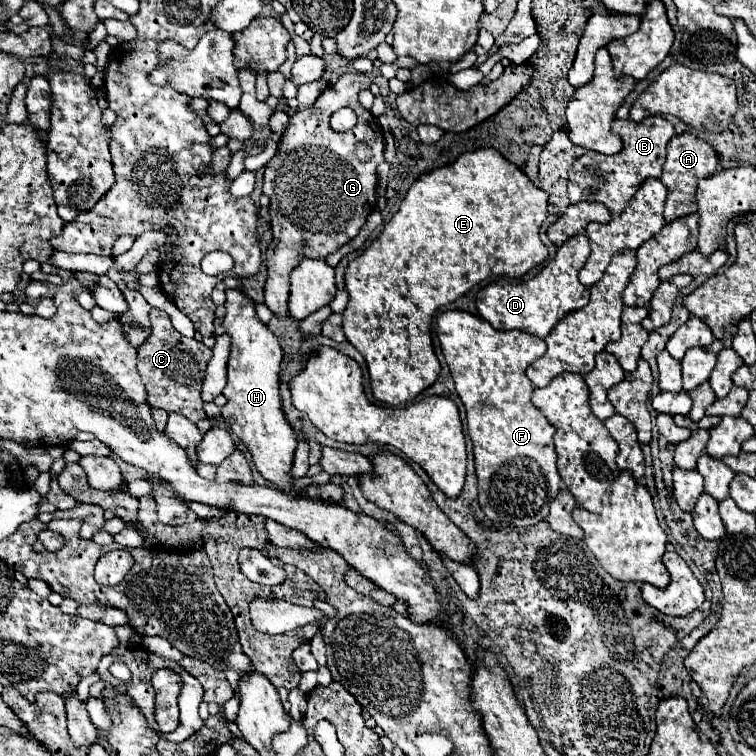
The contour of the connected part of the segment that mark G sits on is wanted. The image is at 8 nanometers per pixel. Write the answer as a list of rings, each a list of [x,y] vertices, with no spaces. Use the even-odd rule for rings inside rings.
[[[354,72],[354,74],[342,74],[338,78],[338,82],[326,86],[312,108],[298,110],[290,118],[290,124],[288,124],[288,128],[282,134],[282,140],[280,140],[280,146],[278,146],[276,154],[266,164],[262,192],[270,198],[272,236],[274,238],[272,238],[272,242],[268,246],[268,254],[266,254],[268,278],[266,278],[266,288],[264,288],[264,296],[266,296],[264,304],[278,318],[286,318],[288,316],[290,272],[300,264],[300,260],[304,260],[304,258],[324,260],[330,252],[338,250],[350,238],[354,238],[360,232],[360,228],[364,226],[368,214],[376,208],[376,188],[378,188],[376,166],[380,162],[384,162],[384,136],[382,136],[382,128],[380,128],[378,120],[366,108],[362,108],[360,102],[358,102],[360,90],[370,88],[370,84],[372,84],[372,80],[366,74]],[[344,106],[348,106],[348,108],[352,108],[356,112],[358,124],[352,130],[348,130],[348,132],[334,132],[330,128],[330,116],[336,110],[344,108]],[[360,142],[364,142],[372,150],[372,158],[366,160],[366,162],[358,160],[356,154],[354,154],[356,144],[360,144]],[[302,240],[306,240],[308,246],[300,246]]]

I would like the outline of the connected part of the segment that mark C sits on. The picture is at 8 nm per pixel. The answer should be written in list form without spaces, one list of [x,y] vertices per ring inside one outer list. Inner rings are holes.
[[[154,308],[150,312],[150,322],[152,322],[152,334],[146,338],[142,348],[138,348],[138,372],[142,376],[148,394],[146,402],[166,412],[178,412],[192,422],[206,418],[206,412],[202,410],[200,384],[212,350],[206,348],[202,342],[186,338],[178,330],[174,330],[170,318],[162,310]],[[184,372],[188,372],[190,376]]]

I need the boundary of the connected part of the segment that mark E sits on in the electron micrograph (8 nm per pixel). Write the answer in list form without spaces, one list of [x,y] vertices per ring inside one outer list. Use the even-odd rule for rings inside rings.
[[[482,148],[478,152],[468,152],[466,156],[460,156],[454,164],[436,168],[424,176],[420,176],[408,190],[406,198],[400,204],[400,210],[392,216],[390,222],[384,224],[382,234],[378,236],[378,240],[372,240],[372,244],[358,256],[354,258],[344,274],[344,284],[346,284],[346,292],[348,292],[348,306],[344,310],[344,334],[346,340],[364,356],[368,372],[370,372],[370,388],[372,388],[372,396],[380,402],[386,402],[390,406],[400,406],[412,398],[416,398],[422,390],[426,390],[428,386],[432,386],[440,374],[440,362],[434,354],[432,348],[432,336],[430,336],[430,318],[434,316],[434,312],[450,302],[454,302],[456,298],[460,298],[462,294],[466,294],[472,286],[480,284],[482,280],[490,278],[490,276],[508,276],[508,278],[520,278],[524,276],[528,270],[532,270],[534,266],[538,266],[546,256],[548,256],[548,248],[542,244],[538,230],[542,226],[542,222],[546,220],[546,206],[548,206],[548,196],[546,192],[542,192],[540,188],[536,188],[532,184],[532,180],[512,162],[508,162],[500,152],[494,152],[494,148]]]

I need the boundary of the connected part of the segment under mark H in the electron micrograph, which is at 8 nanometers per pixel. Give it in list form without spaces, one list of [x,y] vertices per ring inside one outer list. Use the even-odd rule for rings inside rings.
[[[226,290],[226,316],[224,316],[222,324],[232,338],[230,360],[228,360],[228,384],[222,392],[228,402],[222,408],[222,418],[230,426],[230,432],[234,436],[238,436],[242,440],[242,444],[248,448],[248,452],[252,454],[252,462],[254,462],[256,470],[270,484],[274,484],[276,488],[280,488],[288,496],[304,496],[302,490],[294,488],[292,476],[288,476],[288,472],[292,470],[292,462],[294,462],[294,450],[298,444],[298,434],[292,430],[292,426],[288,424],[288,420],[284,418],[284,412],[282,412],[282,400],[280,400],[282,350],[280,350],[280,344],[278,344],[276,336],[268,330],[268,326],[256,318],[254,302],[238,290]]]

